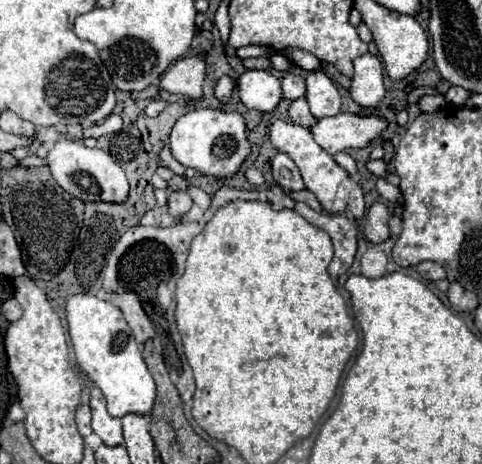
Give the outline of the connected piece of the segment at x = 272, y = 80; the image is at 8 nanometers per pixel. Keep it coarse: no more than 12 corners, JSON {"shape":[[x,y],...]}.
{"shape":[[246,70],[238,94],[246,108],[272,112],[282,100],[268,70]]}

